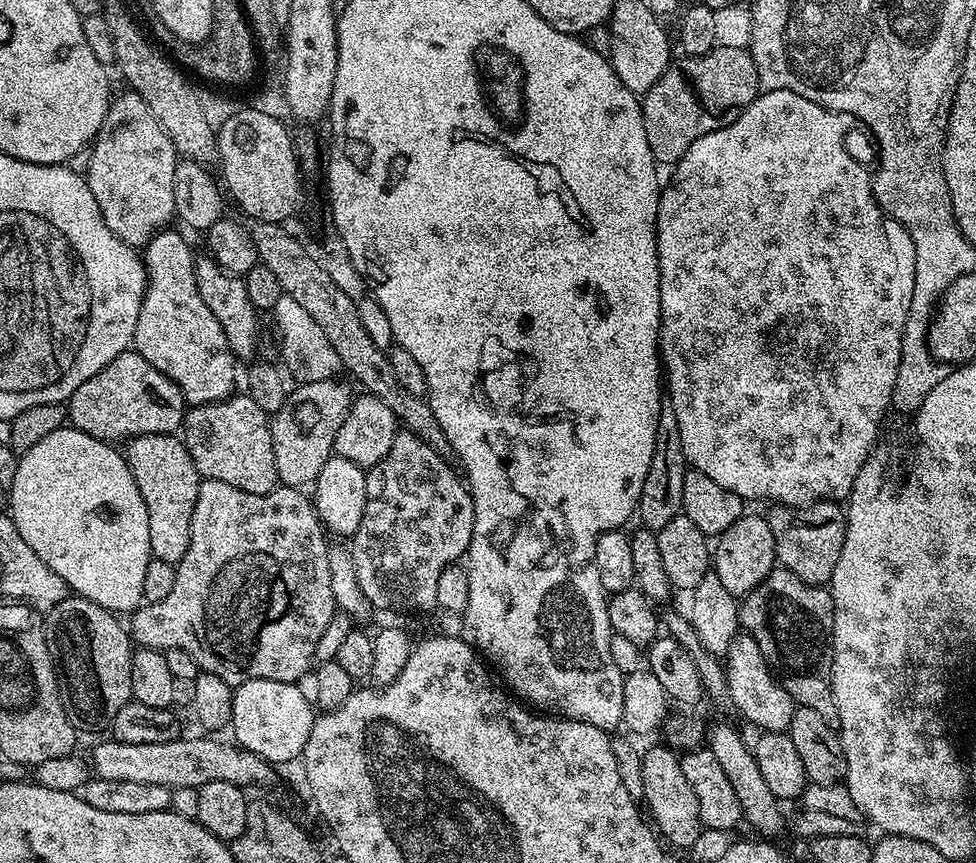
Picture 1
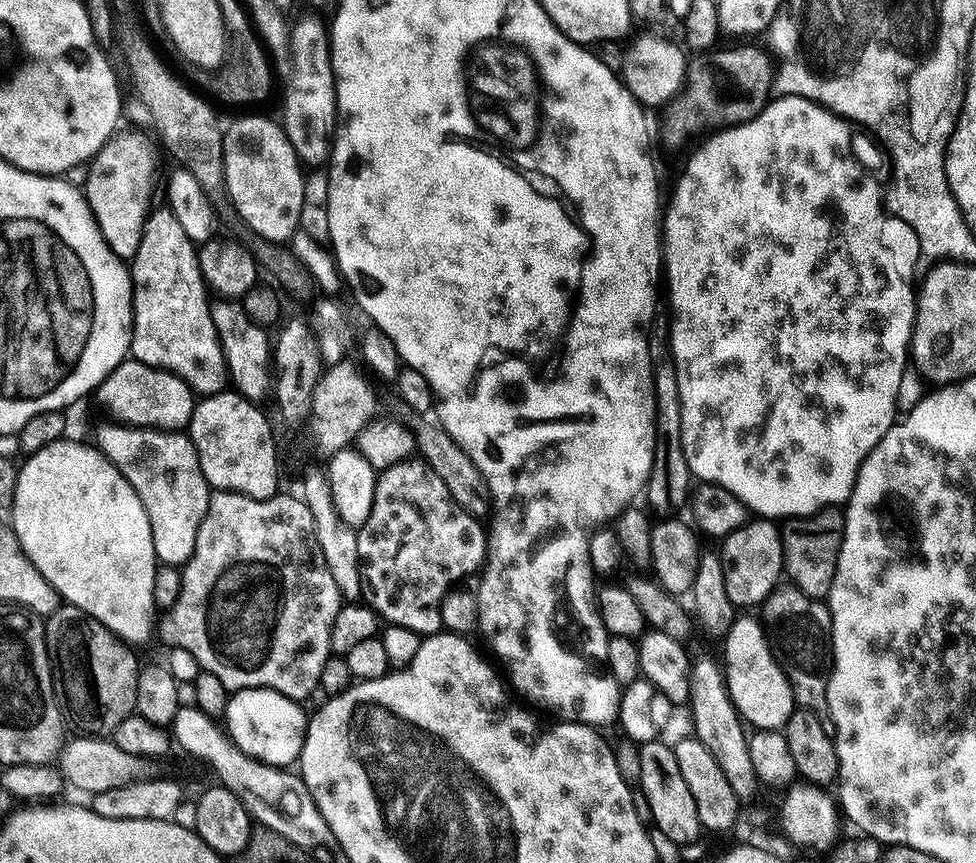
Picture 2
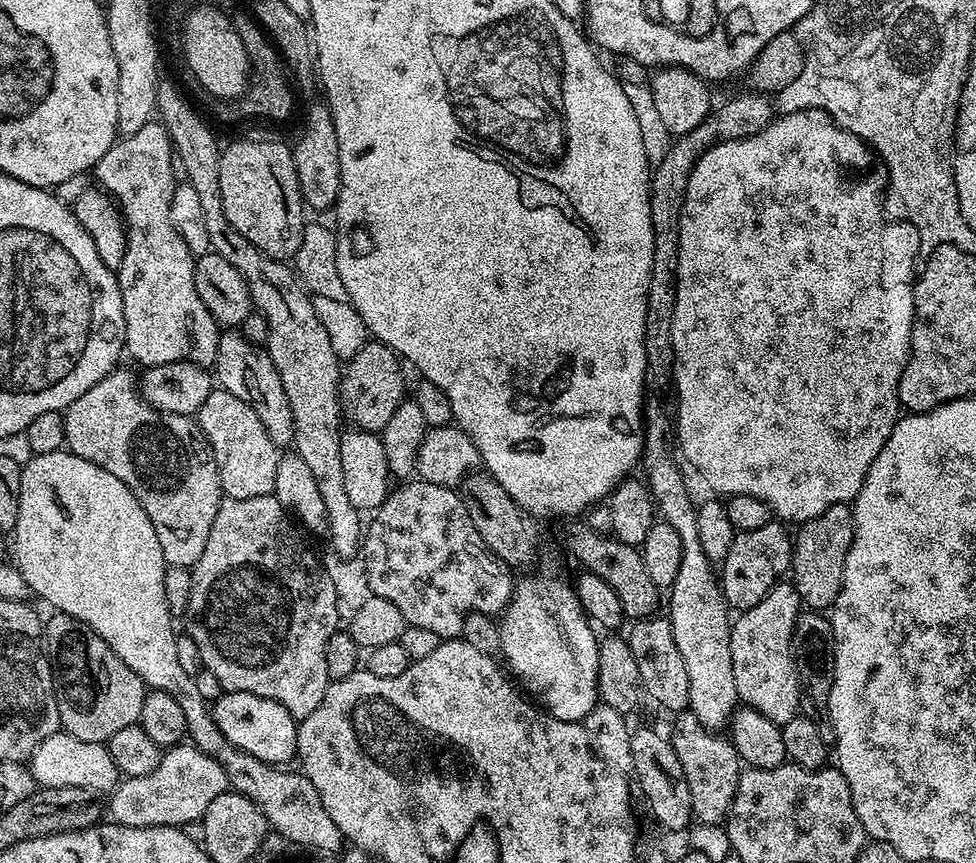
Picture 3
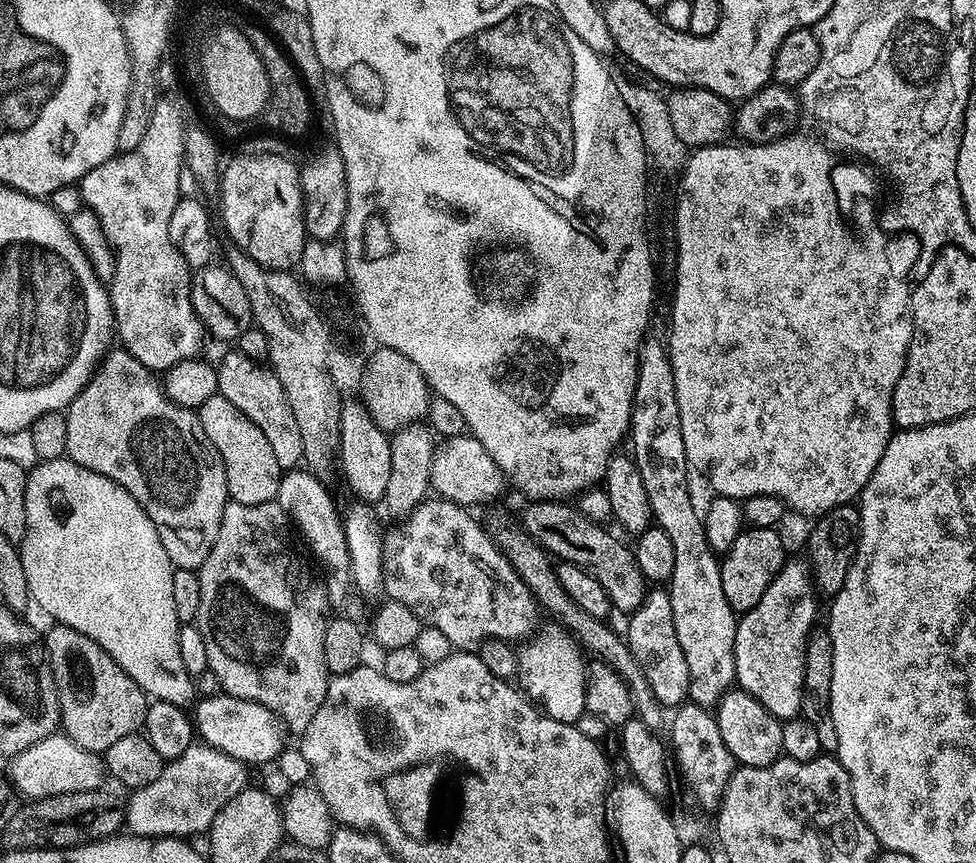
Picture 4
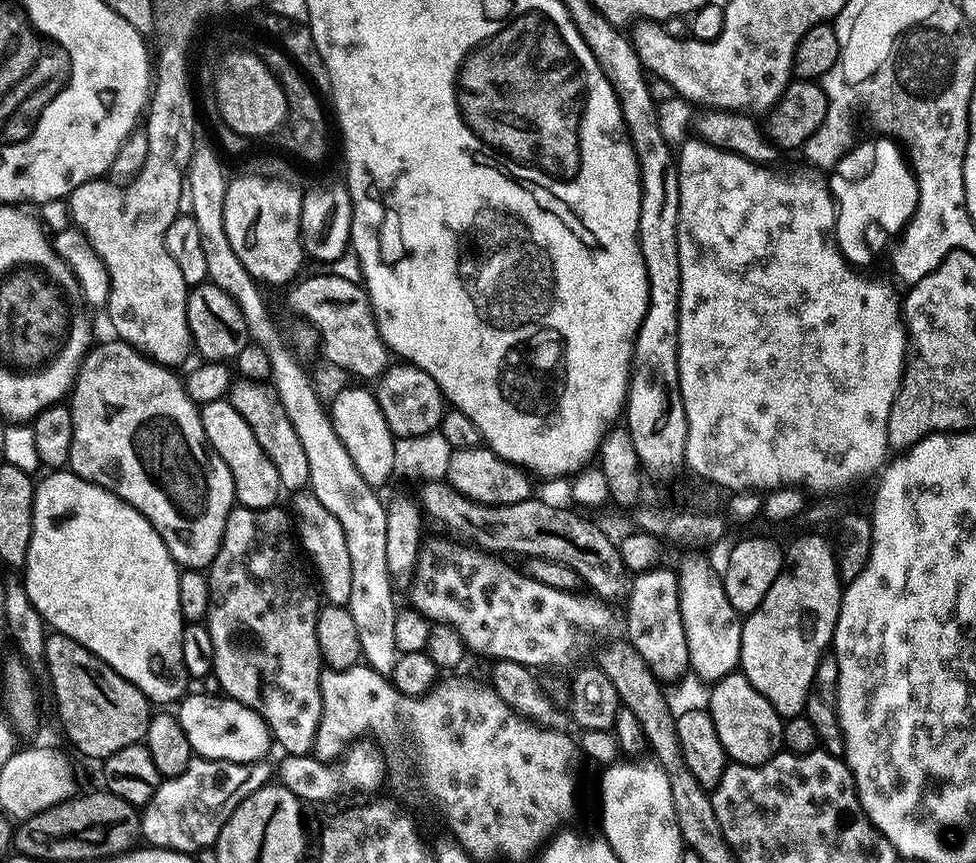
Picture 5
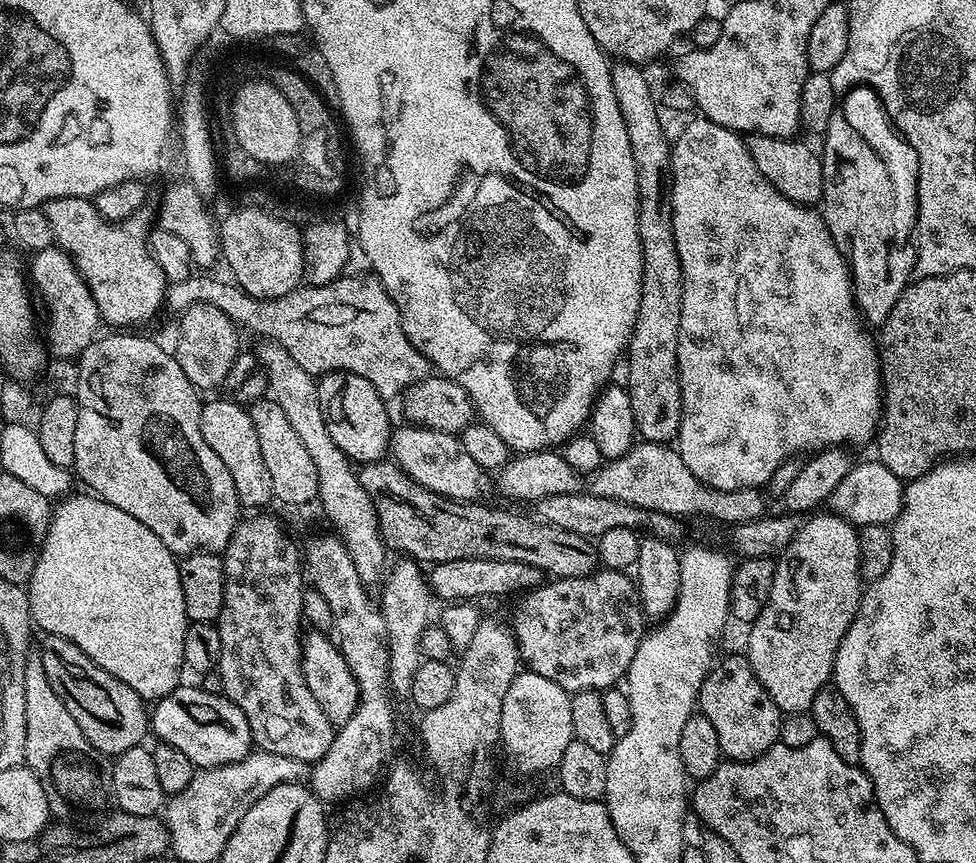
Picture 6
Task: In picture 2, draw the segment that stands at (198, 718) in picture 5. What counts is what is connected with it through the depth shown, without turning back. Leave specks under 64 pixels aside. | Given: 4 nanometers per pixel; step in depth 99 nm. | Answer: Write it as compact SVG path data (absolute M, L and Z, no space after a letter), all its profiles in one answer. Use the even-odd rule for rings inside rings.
M244 688L229 695L228 708L222 720L232 741L247 756L264 764L273 764L276 768L288 768L300 759L309 722L306 712L304 716L300 708L303 707L297 701L286 698L286 694L278 694L269 688Z

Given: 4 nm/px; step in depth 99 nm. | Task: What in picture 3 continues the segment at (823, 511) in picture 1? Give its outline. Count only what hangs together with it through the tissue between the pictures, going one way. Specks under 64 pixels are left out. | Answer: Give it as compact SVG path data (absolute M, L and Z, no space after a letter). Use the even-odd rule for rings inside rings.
M835 504L813 520L803 521L797 528L800 529L794 532L792 545L791 583L795 584L805 609L831 609L842 586L842 570L846 566L846 554L854 538L851 507L848 504Z

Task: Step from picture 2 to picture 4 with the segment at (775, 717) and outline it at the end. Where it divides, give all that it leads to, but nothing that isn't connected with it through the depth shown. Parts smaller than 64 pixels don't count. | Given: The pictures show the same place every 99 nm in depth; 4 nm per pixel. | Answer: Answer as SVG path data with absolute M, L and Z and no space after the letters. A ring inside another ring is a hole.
M785 559L774 582L766 586L762 602L743 613L736 625L736 684L762 702L762 706L766 706L766 710L781 722L800 715L808 638L817 627L816 596L818 587L809 561Z

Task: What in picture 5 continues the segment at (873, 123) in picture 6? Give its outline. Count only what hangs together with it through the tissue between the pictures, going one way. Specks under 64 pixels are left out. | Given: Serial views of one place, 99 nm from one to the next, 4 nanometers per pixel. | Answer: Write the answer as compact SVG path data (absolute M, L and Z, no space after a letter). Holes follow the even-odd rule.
M882 136L878 139L873 141L874 162L866 175L848 180L834 172L828 178L829 192L837 204L836 244L844 259L860 270L872 258L871 252L864 245L864 226L880 221L884 231L899 235L917 210L917 180L903 149L891 137Z

